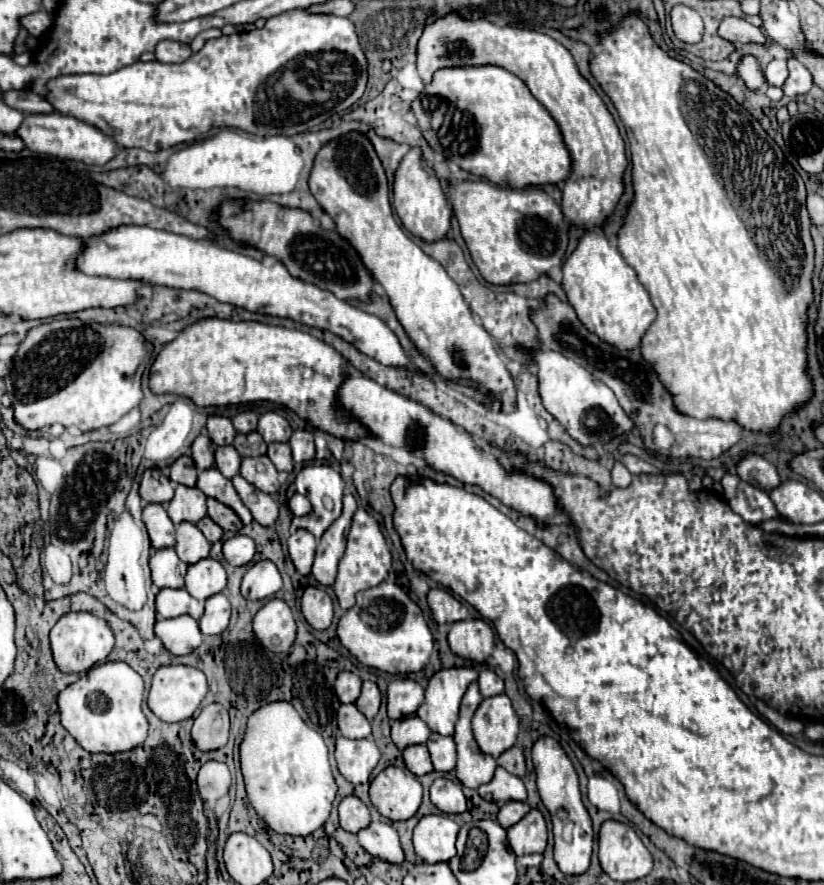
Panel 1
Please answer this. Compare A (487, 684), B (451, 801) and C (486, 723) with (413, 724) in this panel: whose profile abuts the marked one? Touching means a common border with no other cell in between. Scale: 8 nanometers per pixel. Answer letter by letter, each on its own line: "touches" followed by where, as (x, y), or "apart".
A: apart
B: apart
C: apart

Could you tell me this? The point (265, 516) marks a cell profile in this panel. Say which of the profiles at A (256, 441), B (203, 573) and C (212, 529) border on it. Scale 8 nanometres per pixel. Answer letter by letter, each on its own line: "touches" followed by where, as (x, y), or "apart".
A: apart
B: apart
C: apart

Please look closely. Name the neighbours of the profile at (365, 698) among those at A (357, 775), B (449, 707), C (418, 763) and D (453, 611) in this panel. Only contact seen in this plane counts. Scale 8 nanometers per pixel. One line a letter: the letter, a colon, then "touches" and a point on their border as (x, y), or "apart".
A: apart
B: apart
C: apart
D: apart

